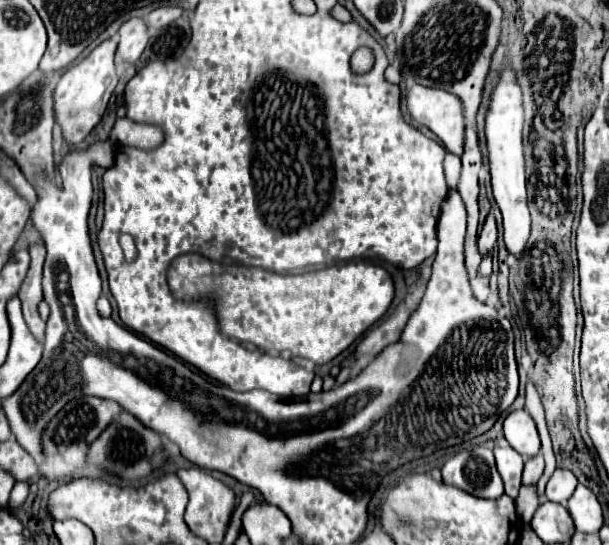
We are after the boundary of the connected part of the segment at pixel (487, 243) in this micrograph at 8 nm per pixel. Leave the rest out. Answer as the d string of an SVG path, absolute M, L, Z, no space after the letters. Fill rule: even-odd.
M490 213L490 215L486 217L486 221L484 221L482 233L480 233L480 237L478 237L478 247L480 247L480 253L482 253L482 255L490 253L490 251L492 251L492 247L494 247L494 243L496 243L496 239L498 239L496 219L494 219L494 215Z

